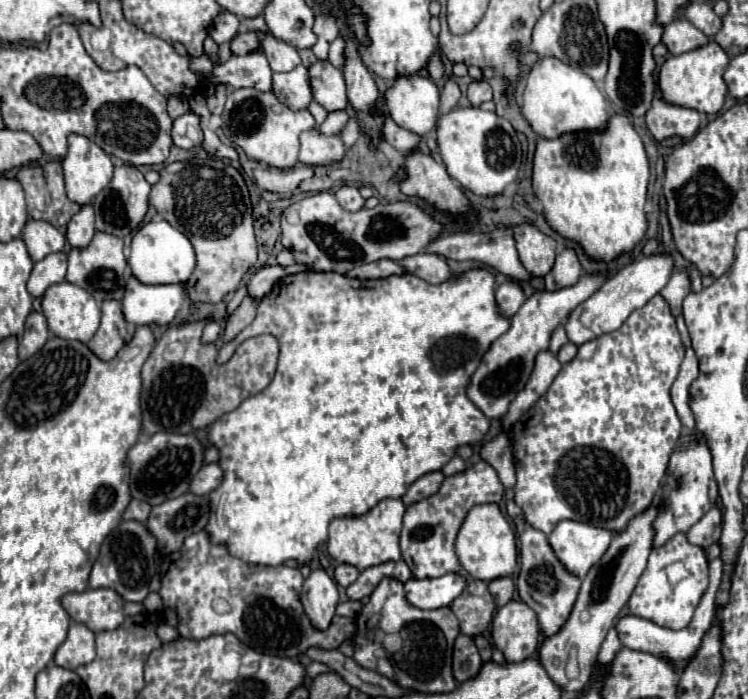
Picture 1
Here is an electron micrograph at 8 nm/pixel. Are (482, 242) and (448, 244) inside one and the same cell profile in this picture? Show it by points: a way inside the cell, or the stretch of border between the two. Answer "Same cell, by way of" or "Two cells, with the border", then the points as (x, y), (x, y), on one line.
Same cell, by way of (466, 241)

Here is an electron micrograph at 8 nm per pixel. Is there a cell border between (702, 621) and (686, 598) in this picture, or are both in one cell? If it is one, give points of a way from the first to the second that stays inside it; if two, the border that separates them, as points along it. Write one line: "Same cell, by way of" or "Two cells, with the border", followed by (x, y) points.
Two cells, with the border (629, 614), (653, 621), (656, 625), (666, 629), (681, 631), (690, 624), (700, 599), (702, 599), (706, 589), (708, 589), (709, 562)

